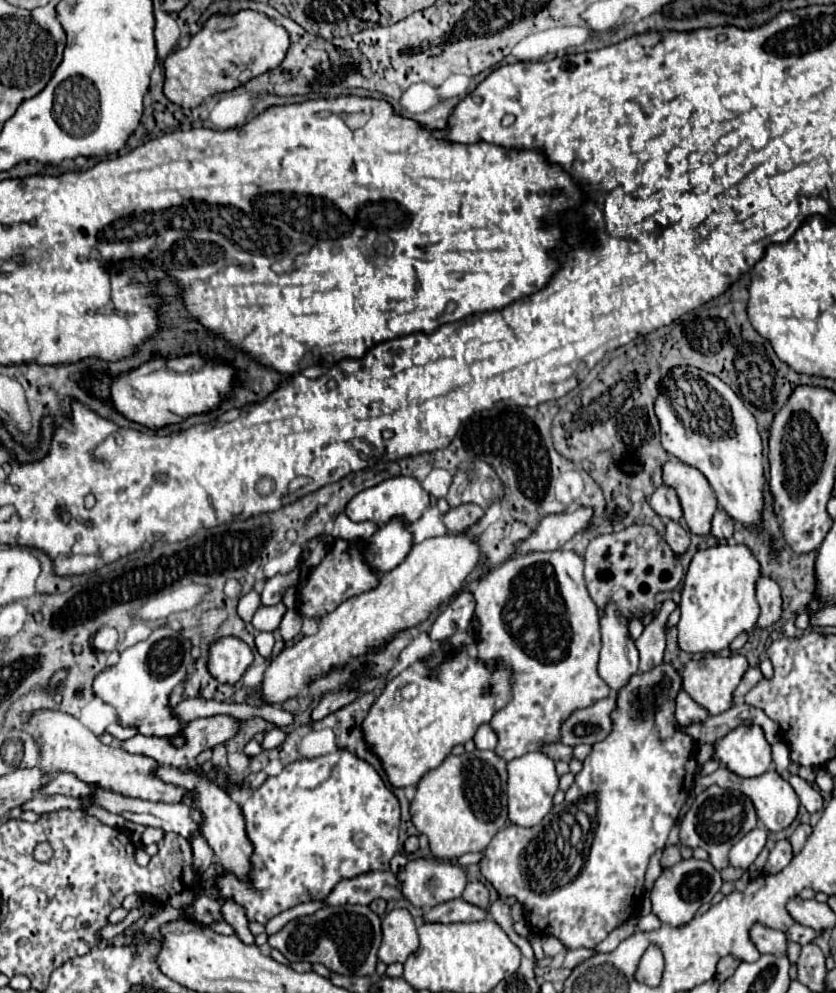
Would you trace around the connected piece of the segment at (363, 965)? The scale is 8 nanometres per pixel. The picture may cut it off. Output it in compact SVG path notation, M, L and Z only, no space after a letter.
M326 906L312 916L292 920L282 932L268 938L268 944L280 950L290 962L324 964L330 972L342 976L374 976L378 948L382 942L382 920L368 906Z

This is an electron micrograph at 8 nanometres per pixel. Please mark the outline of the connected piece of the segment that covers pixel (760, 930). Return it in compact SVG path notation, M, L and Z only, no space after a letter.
M754 924L750 928L750 938L760 954L776 954L776 956L786 954L788 940L786 940L784 932L778 932L764 924Z

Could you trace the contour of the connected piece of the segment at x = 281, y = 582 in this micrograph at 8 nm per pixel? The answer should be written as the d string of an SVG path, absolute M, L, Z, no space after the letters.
M294 572L288 574L288 576L280 576L280 574L278 574L278 576L270 578L270 580L266 582L262 594L260 594L262 606L274 606L274 604L278 604L278 602L282 600L282 596L284 596L284 590L286 590L288 586L292 586L292 584L294 584Z

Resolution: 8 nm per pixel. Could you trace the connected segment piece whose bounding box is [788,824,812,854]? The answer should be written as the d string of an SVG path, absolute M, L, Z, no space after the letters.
M800 824L794 832L792 832L792 836L788 838L790 840L790 844L792 844L792 848L794 848L794 854L798 854L802 848L804 848L804 842L806 842L806 838L812 834L812 826L810 824Z

